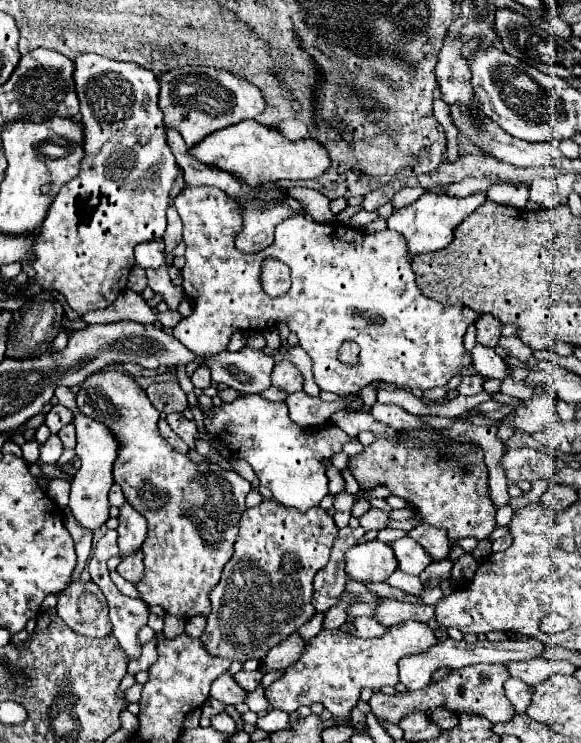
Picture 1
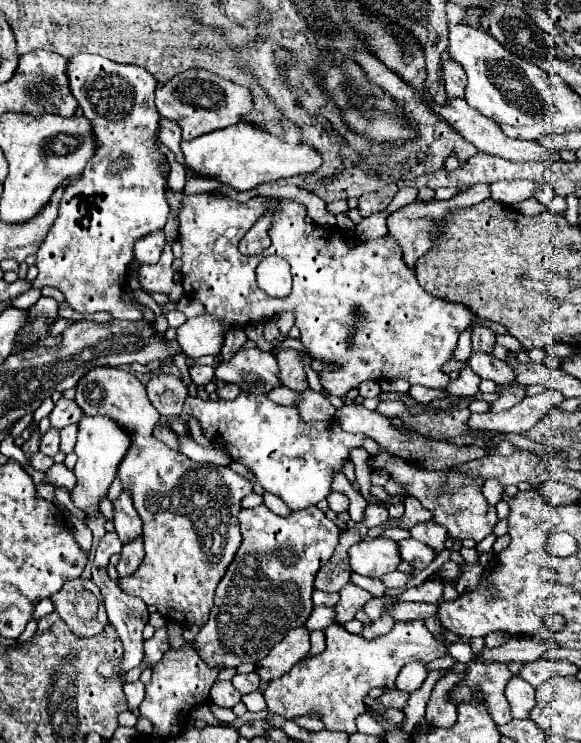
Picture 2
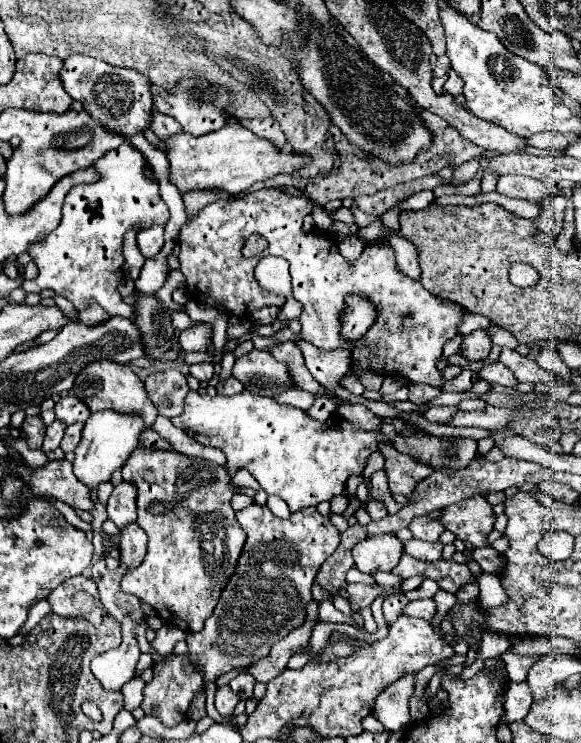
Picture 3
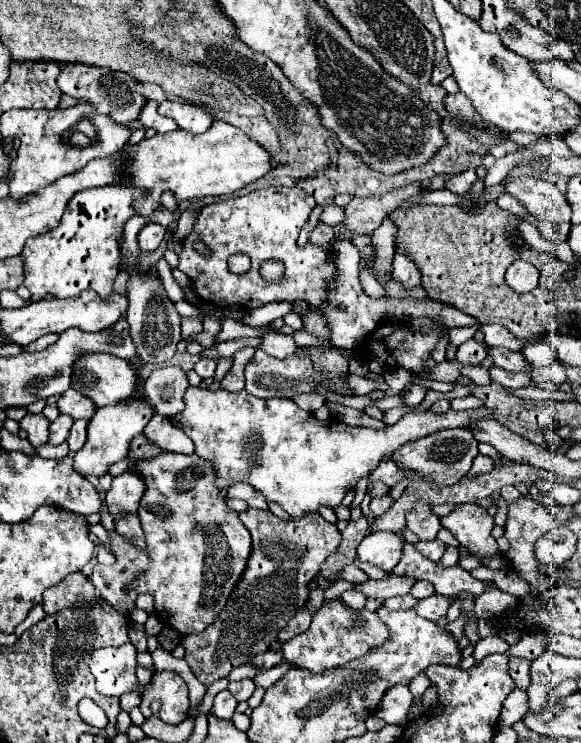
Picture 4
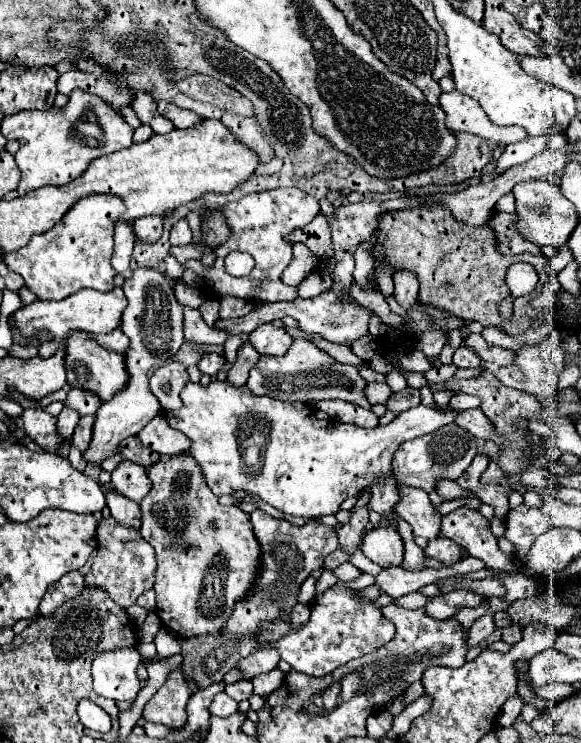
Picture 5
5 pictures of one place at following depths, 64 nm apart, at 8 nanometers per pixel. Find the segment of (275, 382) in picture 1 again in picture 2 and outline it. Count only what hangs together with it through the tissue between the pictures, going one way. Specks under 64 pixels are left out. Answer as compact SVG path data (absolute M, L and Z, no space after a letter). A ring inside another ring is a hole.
M280 350L276 354L276 360L278 360L278 380L282 386L290 388L290 390L306 390L308 384L306 384L306 372L302 368L302 362L300 362L300 356L298 356L298 350Z

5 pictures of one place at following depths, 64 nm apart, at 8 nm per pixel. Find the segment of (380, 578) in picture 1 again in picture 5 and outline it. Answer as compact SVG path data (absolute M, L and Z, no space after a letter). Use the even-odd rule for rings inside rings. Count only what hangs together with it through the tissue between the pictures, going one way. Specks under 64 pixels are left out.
M372 528L366 532L360 550L378 566L392 568L402 562L404 542L396 528Z

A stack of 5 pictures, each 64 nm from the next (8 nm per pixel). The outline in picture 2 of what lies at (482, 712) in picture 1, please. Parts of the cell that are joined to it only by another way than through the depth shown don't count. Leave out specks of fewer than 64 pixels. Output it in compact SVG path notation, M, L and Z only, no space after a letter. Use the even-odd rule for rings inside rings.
M470 662L464 670L464 680L456 682L450 690L450 702L462 704L472 702L478 694L482 696L488 714L492 720L502 726L512 720L510 706L504 696L504 686L512 678L512 672L506 664L494 662L494 664L482 664L482 662ZM388 690L386 694L376 698L376 702L380 706L384 706L384 708L396 708L396 710L404 710L408 700L410 700L410 694L402 692L402 690Z

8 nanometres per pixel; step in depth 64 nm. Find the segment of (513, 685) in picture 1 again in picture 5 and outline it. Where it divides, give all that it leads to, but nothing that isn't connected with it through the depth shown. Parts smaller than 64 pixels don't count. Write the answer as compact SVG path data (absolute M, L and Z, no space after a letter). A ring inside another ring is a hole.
M518 694L510 696L510 698L504 702L502 710L500 710L498 724L500 724L500 726L512 726L512 724L514 724L514 720L520 716L522 708L524 708L524 700L522 700Z

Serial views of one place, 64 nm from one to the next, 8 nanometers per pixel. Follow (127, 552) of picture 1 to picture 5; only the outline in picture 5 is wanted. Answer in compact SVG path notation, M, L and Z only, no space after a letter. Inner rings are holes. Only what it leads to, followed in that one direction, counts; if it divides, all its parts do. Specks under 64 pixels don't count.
M124 460L114 472L112 472L112 482L110 482L112 492L140 504L140 500L150 492L152 484L146 476L146 468L138 466L134 462Z

